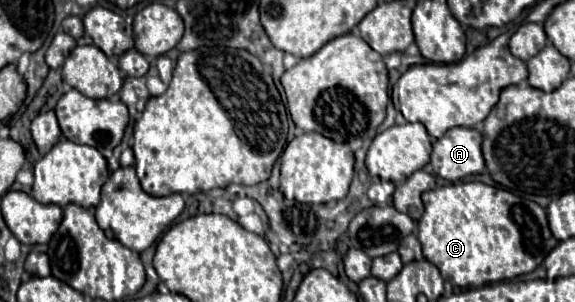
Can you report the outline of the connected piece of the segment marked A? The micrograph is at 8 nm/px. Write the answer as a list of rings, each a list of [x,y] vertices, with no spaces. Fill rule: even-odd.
[[[454,127],[444,137],[436,139],[432,151],[434,175],[458,181],[468,175],[476,175],[484,169],[482,157],[482,133],[476,129]]]

